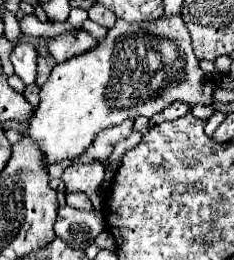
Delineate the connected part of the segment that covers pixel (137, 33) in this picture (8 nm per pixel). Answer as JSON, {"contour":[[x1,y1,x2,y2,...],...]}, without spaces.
{"contour":[[161,16,157,20,143,22,125,22,117,18,115,26,107,30,103,42,83,54,77,54,53,66,49,80,41,88,41,102,35,110,27,134,37,140,47,156,47,164,53,164,65,158,79,158,103,128,117,126,127,118,151,118,173,102,183,102,189,106,213,104,213,92,215,84,199,68,199,60,193,54,189,32,181,16]]}

